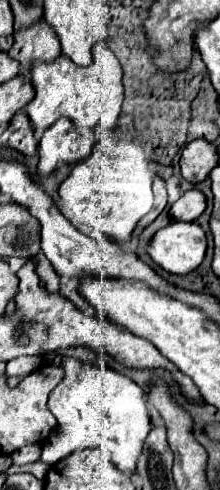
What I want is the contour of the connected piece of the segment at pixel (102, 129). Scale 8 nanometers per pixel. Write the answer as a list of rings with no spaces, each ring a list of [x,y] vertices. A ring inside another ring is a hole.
[[[105,42],[95,44],[93,48],[93,62],[89,66],[73,64],[65,54],[55,58],[53,62],[31,62],[31,82],[35,88],[35,98],[25,106],[25,112],[35,128],[35,132],[43,132],[49,128],[57,118],[65,116],[75,126],[77,132],[93,131],[95,144],[107,140],[107,132],[115,128],[119,118],[119,108],[123,102],[123,84],[121,84],[121,64],[115,54],[107,48]]]

